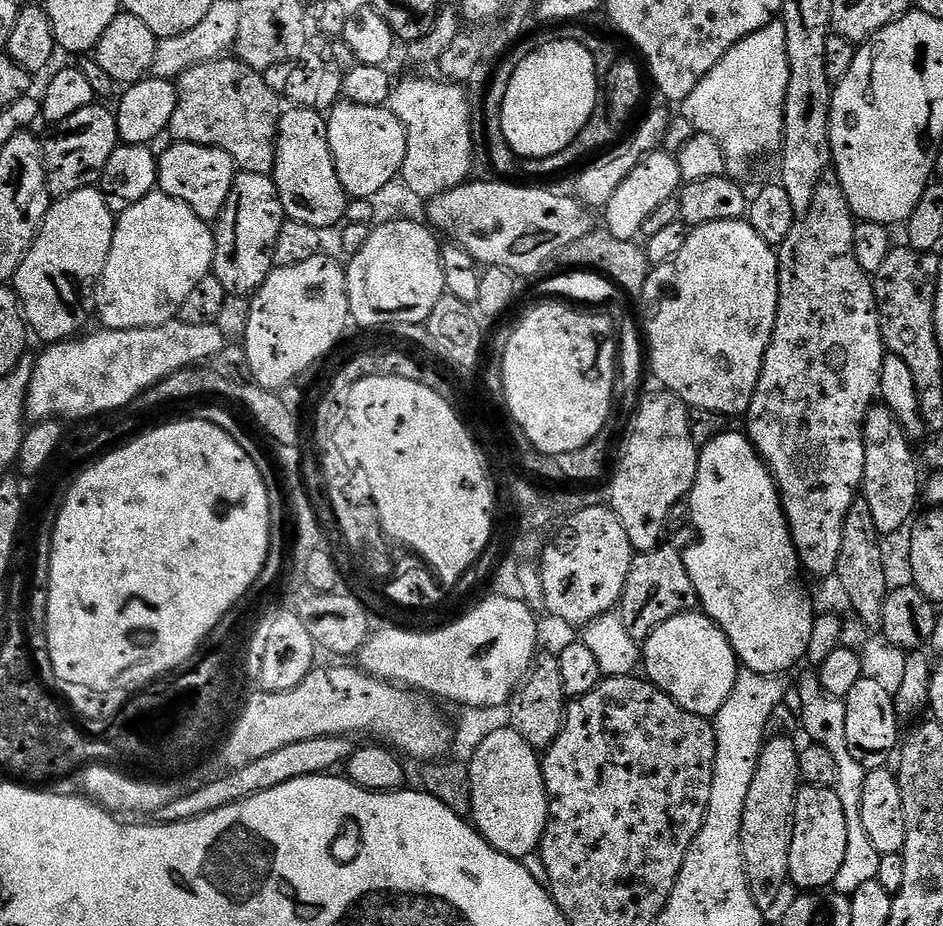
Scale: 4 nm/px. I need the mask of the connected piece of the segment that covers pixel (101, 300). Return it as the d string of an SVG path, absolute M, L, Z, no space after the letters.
M154 190L142 198L142 202L119 213L110 252L94 288L94 316L101 320L104 328L114 330L166 324L179 313L186 294L203 285L200 283L204 275L209 275L211 267L209 225L197 218L190 206Z

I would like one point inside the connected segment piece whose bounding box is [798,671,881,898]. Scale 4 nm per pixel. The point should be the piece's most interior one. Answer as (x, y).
(823, 717)

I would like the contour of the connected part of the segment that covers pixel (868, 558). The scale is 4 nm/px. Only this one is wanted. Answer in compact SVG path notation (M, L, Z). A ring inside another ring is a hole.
M863 498L857 499L851 510L846 514L846 522L842 530L842 550L838 554L838 562L834 575L846 590L851 604L851 611L864 624L880 623L880 612L889 590L882 572L882 557L879 553L880 539L874 526L874 518Z

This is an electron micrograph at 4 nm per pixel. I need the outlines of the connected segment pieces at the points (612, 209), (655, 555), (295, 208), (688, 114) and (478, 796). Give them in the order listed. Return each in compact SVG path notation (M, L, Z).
M657 150L641 158L638 166L634 166L634 170L626 174L626 182L622 182L618 190L614 190L614 198L610 198L610 202L602 210L603 227L614 234L614 238L635 241L636 234L638 236L644 229L646 218L650 218L650 214L654 214L654 210L662 206L662 202L673 199L679 193L682 181L678 162L671 151L664 151Z
M659 546L633 555L632 569L626 578L624 594L618 605L620 621L626 626L626 634L630 634L632 640L647 640L653 630L662 626L662 622L681 616L683 612L693 611L697 604L696 591L679 551Z
M292 106L287 110L289 112L281 111L278 116L274 137L275 160L270 173L281 213L288 220L317 230L325 230L331 224L339 225L345 219L344 207L350 200L336 178L336 167L328 153L325 121L316 108Z
M783 19L762 26L754 34L742 38L725 56L694 86L694 90L682 102L684 120L692 127L693 133L714 138L724 157L729 177L740 175L755 162L759 156L768 156L784 143L784 99L788 85L788 55L786 54L786 30Z
M509 727L489 735L476 748L473 758L467 764L469 803L472 810L471 823L492 848L512 859L524 860L539 849L548 821L548 796L545 794L544 779L541 776L540 758L537 751L526 743L519 729Z

